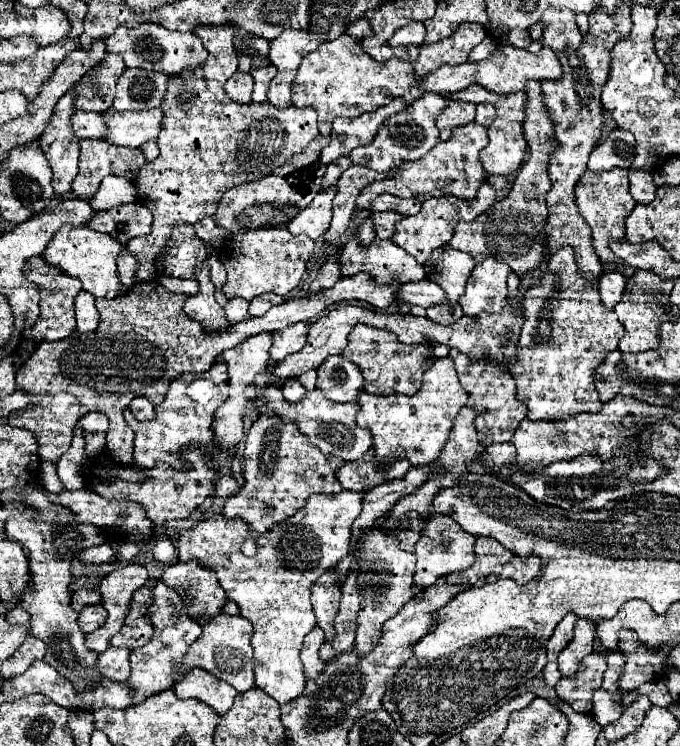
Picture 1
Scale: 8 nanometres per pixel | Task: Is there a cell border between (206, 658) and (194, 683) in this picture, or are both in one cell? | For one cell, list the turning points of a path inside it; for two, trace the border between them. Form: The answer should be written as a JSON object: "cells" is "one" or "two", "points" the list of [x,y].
{"cells":"two","points":[[175,683],[183,681],[188,676],[188,673],[191,673],[194,669],[204,669],[210,675],[232,685],[237,692]]}

